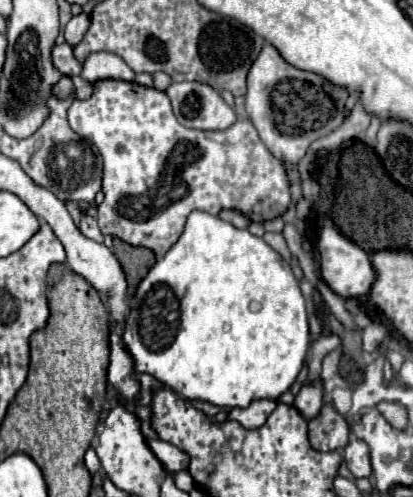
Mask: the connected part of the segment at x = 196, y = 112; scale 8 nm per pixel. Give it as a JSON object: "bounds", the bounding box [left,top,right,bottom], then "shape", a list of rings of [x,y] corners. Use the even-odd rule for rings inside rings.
{"bounds":[165,82,237,130],"shape":[[[201,82],[171,84],[165,94],[173,104],[177,120],[197,130],[227,130],[237,122],[231,106],[223,102],[217,90]]]}

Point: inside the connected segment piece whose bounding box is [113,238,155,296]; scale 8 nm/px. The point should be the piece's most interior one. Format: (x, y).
(135, 261)

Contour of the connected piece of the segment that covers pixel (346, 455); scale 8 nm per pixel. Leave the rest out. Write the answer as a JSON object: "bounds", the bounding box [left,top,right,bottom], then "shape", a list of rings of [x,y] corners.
{"bounds":[343,440,371,478],"shape":[[[351,440],[343,450],[343,460],[355,478],[371,476],[371,462],[369,462],[369,446],[363,440]]]}

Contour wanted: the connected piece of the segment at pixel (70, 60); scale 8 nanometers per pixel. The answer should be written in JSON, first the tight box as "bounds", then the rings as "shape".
{"bounds":[53,44,81,76],"shape":[[[61,44],[61,46],[55,46],[53,52],[53,64],[67,76],[79,76],[81,74],[81,62],[73,56],[73,46],[71,44]]]}

